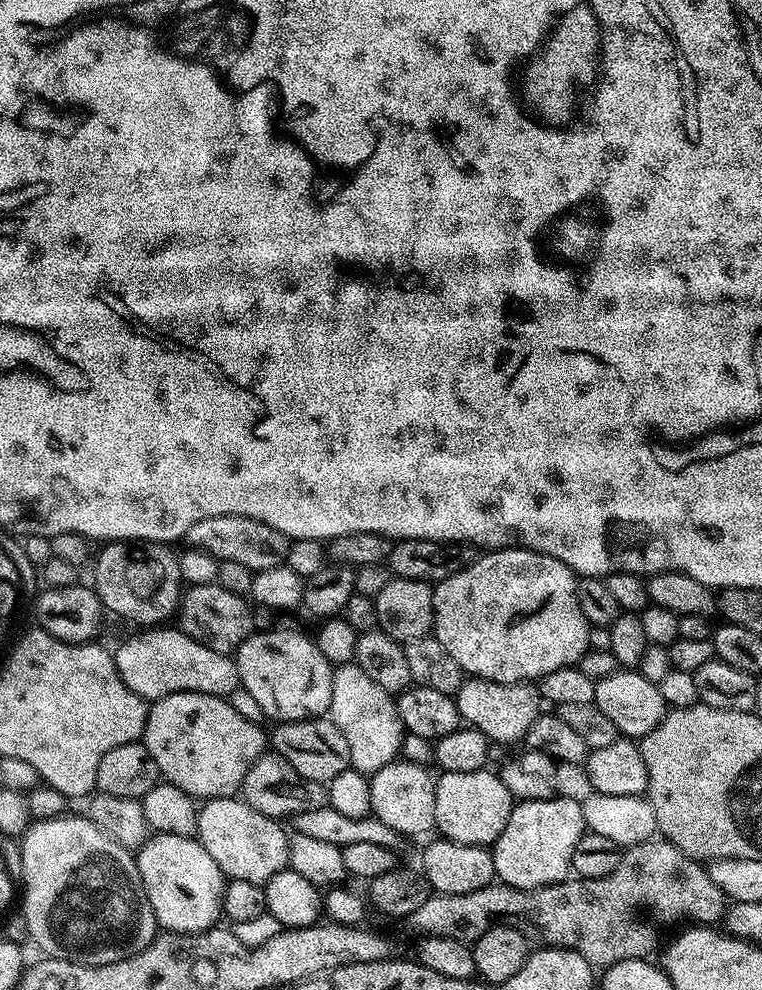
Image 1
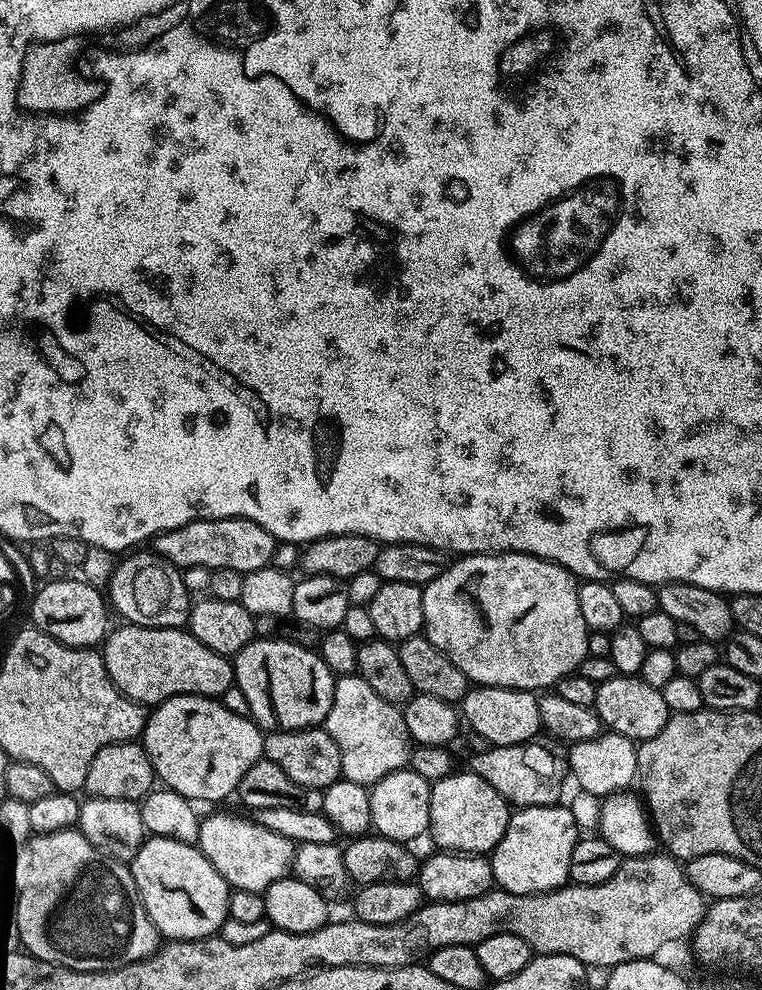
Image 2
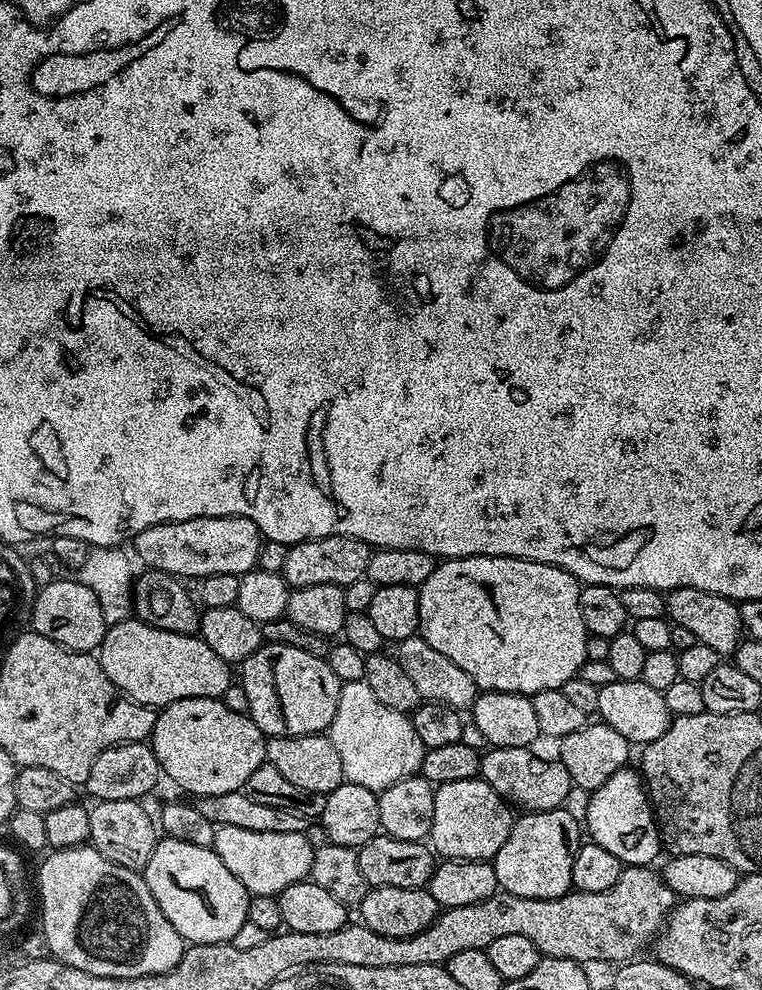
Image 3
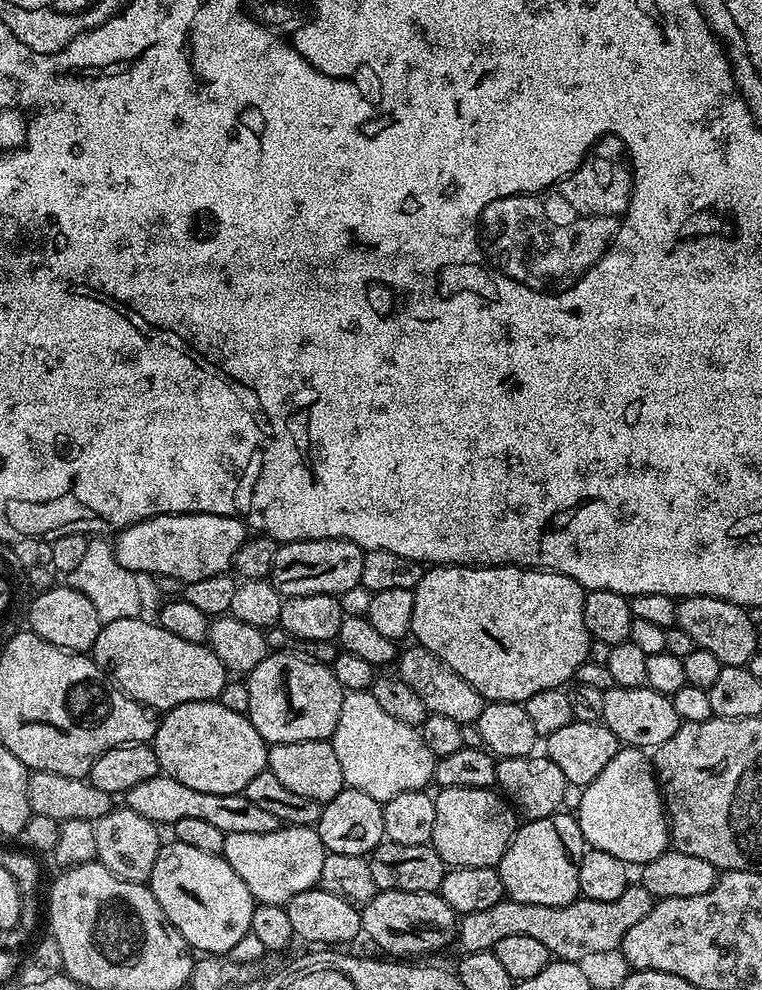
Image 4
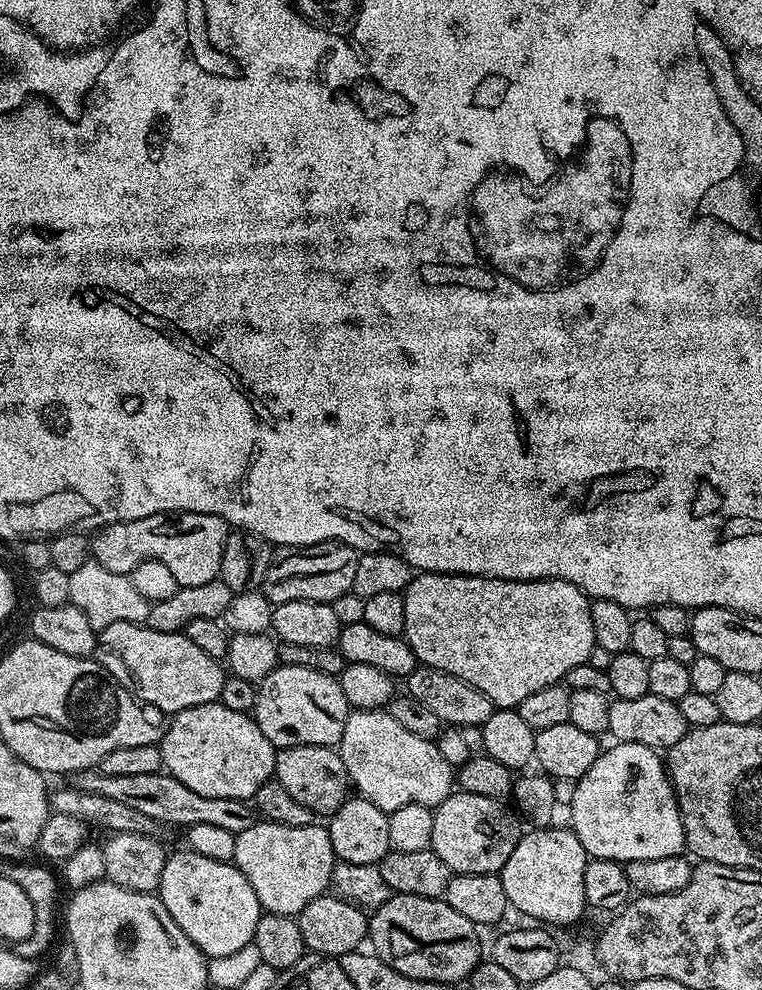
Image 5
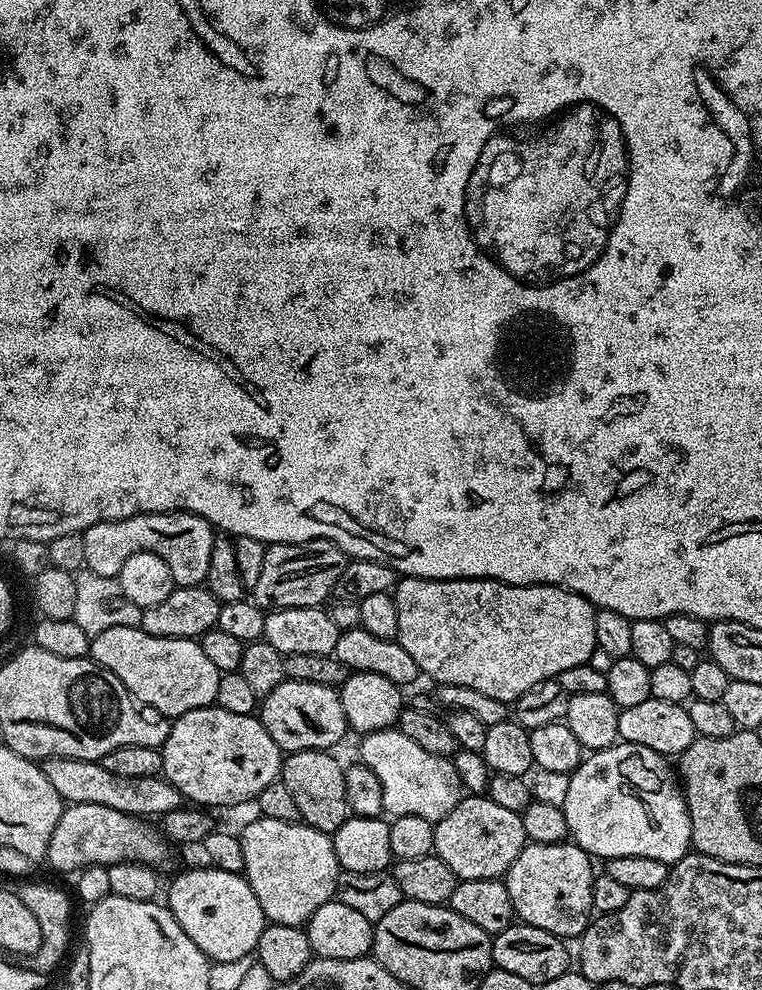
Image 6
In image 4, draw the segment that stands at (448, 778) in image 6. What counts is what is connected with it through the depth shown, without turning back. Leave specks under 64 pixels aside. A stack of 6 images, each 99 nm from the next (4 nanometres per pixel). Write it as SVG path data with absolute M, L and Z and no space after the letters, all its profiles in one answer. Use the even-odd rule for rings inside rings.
M371 691L348 692L342 702L342 714L338 714L338 726L331 738L334 754L338 754L338 762L342 766L342 778L347 787L362 790L362 794L370 794L370 798L386 802L403 792L419 792L433 783L436 775L437 756L426 746L423 735L406 722L398 722L378 702L374 702Z

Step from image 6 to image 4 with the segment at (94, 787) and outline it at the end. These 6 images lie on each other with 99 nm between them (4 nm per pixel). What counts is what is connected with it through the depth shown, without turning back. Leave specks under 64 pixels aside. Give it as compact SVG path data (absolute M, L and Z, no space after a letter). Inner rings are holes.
M163 774L134 786L134 790L126 793L126 806L134 810L134 814L142 814L142 818L152 820L158 826L171 826L182 822L182 818L199 818L218 826L218 830L225 834L266 834L282 827L274 814L261 810L241 793L206 794L202 790L190 790L190 786L182 786L182 782Z

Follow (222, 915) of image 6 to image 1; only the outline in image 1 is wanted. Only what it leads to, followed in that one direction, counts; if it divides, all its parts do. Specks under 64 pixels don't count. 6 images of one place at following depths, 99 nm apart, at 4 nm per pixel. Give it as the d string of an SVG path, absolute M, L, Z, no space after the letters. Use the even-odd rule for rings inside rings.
M156 834L149 838L135 853L136 865L140 871L140 882L149 906L154 910L157 925L170 932L202 932L213 927L221 919L226 877L218 862L206 854L199 839L174 834Z

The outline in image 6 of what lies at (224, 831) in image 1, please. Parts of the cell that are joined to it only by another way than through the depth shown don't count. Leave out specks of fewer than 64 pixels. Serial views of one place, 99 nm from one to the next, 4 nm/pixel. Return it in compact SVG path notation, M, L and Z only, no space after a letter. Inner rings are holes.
M255 818L239 833L244 859L243 875L250 890L254 890L254 898L258 898L258 906L262 906L265 921L273 924L285 924L295 928L307 925L308 919L328 900L336 894L336 883L341 874L341 866L334 854L332 837L327 832L314 830L306 823L291 824L277 820Z

